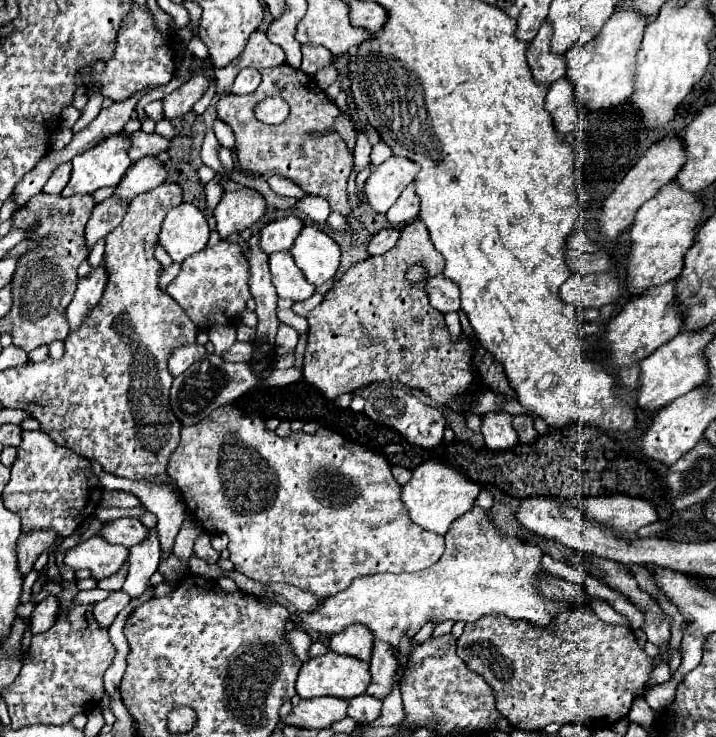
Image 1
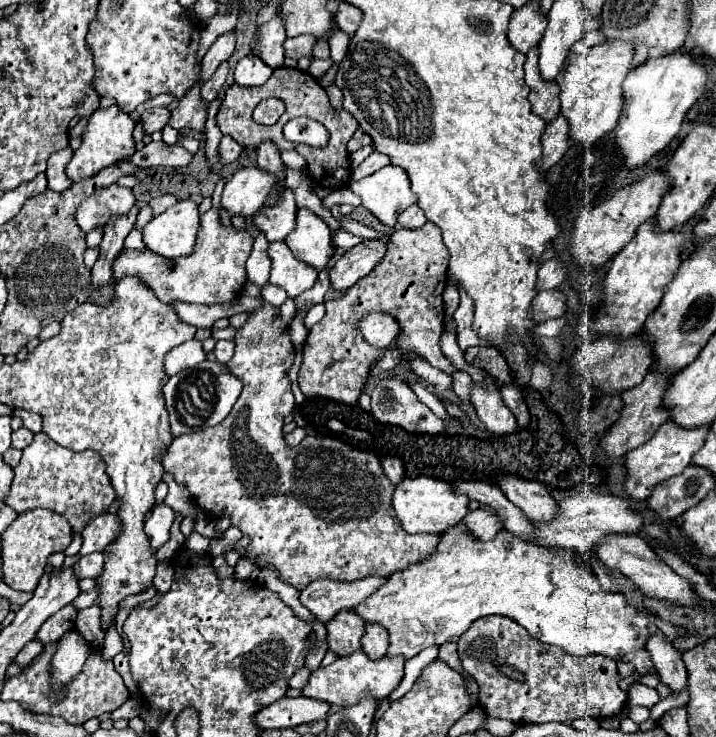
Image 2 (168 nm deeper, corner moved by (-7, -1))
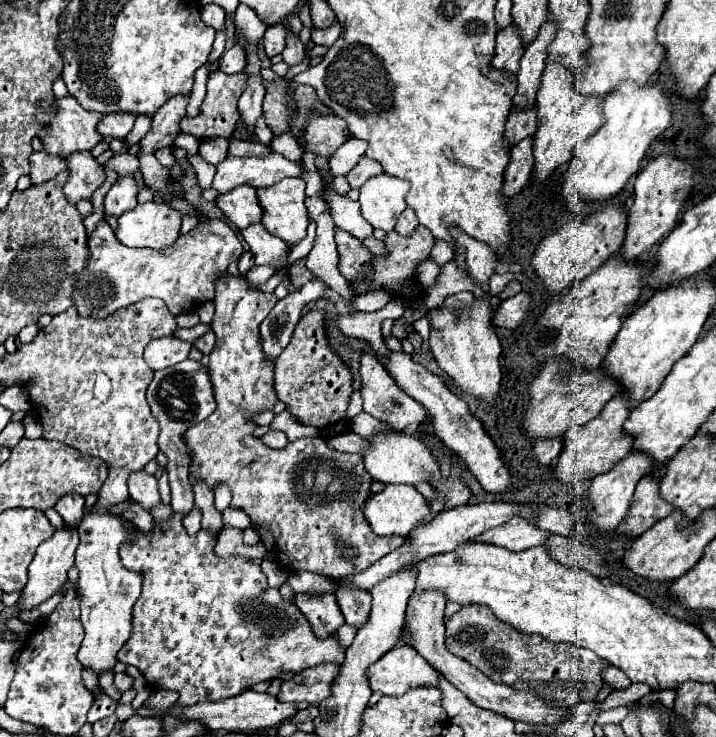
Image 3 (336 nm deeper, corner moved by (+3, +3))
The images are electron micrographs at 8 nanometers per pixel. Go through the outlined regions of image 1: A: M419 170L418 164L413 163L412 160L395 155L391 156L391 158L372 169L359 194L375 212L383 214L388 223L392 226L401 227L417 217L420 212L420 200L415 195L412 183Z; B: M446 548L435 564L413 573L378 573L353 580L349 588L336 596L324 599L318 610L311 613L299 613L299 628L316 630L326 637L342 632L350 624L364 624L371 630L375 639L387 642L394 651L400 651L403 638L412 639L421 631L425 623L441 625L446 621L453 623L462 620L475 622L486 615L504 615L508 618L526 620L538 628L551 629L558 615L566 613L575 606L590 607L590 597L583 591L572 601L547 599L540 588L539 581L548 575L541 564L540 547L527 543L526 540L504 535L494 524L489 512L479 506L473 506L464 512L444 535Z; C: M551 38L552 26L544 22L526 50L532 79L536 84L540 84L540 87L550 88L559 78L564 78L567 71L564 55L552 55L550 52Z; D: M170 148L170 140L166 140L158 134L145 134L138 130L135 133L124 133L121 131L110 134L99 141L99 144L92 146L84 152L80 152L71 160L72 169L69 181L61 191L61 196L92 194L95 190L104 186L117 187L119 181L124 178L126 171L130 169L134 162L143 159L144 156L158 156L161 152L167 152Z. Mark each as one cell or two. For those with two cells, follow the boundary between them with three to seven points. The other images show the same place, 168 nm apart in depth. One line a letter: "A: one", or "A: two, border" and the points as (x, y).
A: two, border (411, 182), (398, 195), (384, 215)
B: one
C: one
D: two, border (126, 133), (125, 135), (130, 140), (130, 148), (127, 151), (127, 155), (132, 163)

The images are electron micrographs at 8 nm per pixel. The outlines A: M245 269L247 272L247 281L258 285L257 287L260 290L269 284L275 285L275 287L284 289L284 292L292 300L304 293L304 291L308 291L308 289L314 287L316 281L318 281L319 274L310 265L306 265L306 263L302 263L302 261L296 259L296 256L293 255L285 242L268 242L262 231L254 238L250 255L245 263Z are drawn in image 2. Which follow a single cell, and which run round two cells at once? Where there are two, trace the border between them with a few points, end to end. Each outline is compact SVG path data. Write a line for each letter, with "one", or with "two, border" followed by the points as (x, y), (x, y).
A: two, border (269, 242), (267, 246), (267, 254), (270, 259), (269, 283)

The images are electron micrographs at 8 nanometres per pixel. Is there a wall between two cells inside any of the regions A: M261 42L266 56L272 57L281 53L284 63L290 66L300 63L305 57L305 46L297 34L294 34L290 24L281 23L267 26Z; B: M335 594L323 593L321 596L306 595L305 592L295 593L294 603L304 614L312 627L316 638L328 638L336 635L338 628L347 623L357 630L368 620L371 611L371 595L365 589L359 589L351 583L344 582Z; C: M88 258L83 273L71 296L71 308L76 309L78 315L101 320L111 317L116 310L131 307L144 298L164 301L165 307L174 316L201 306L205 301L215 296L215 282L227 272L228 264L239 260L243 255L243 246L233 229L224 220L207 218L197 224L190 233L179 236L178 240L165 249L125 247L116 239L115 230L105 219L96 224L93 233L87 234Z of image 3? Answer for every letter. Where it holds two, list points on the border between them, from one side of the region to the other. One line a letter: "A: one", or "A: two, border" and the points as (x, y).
A: two, border (285, 23), (286, 35), (284, 37), (282, 53)
B: two, border (335, 594), (335, 601), (345, 622)
C: one

